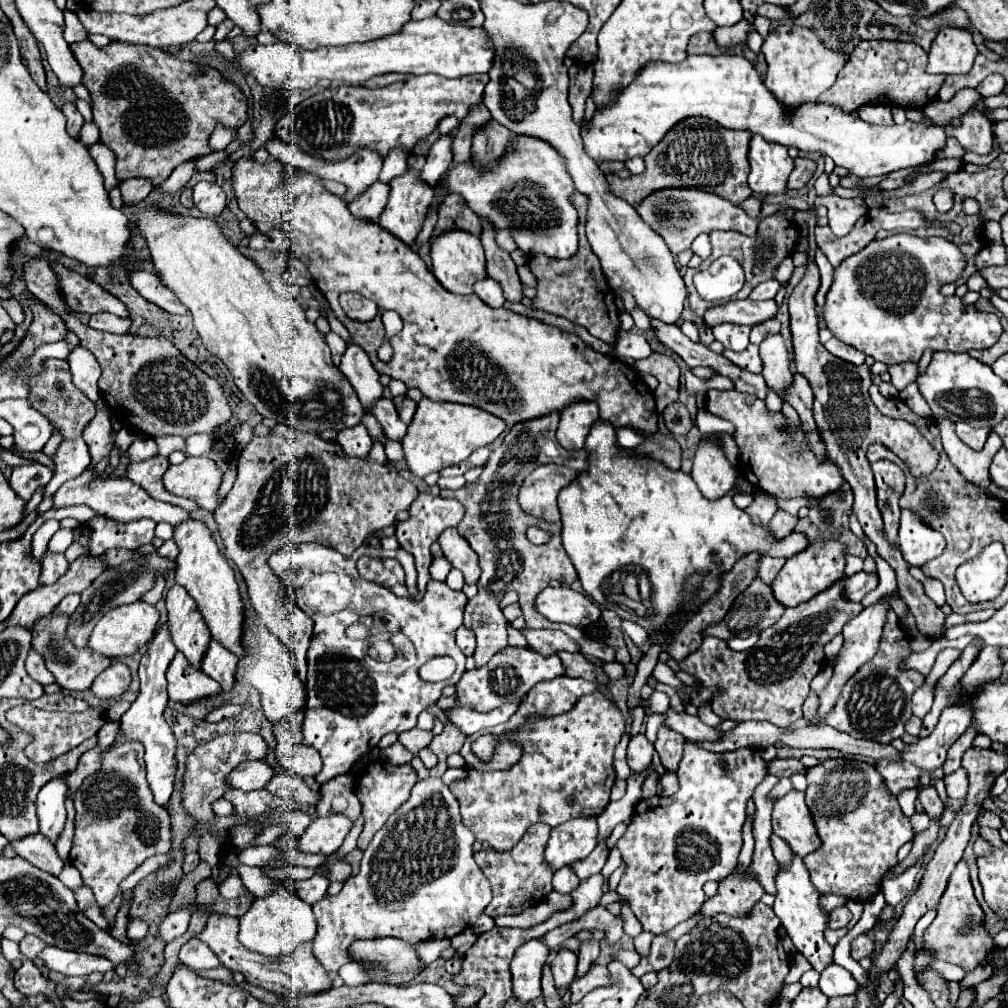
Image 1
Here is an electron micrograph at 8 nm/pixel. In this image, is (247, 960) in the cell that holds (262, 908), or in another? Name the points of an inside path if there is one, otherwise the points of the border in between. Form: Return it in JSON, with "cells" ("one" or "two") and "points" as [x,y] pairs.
{"cells":"two","points":[[239,918],[238,938],[248,950],[271,957],[290,955]]}

